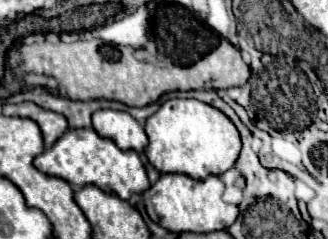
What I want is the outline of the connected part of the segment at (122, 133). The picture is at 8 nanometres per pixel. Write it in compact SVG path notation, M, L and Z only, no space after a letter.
M98 109L92 115L92 125L98 135L112 139L120 149L132 149L136 153L144 151L148 145L148 137L140 123L126 111Z

